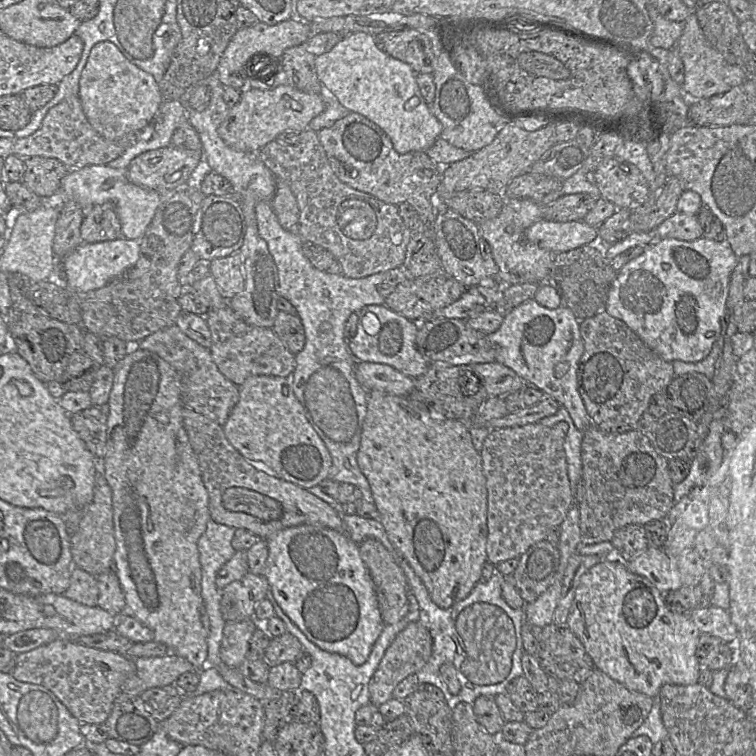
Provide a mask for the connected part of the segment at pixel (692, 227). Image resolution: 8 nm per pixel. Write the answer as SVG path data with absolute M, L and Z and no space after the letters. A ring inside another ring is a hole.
M677 206L676 212L657 226L655 232L658 239L674 238L683 241L693 241L703 237L703 230L698 221L697 215L679 213L677 212Z

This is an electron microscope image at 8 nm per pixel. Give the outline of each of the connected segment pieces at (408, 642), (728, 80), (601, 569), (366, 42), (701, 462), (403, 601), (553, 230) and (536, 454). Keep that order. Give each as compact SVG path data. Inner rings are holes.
M420 621L410 622L386 649L369 683L369 704L379 707L392 698L394 688L407 676L416 674L429 660L432 653L432 637Z
M693 11L685 20L685 27L677 46L684 65L682 88L690 99L701 100L725 93L743 83L749 76L745 67L727 63L721 54L709 44Z
M618 558L606 559L581 576L566 625L582 642L595 669L630 690L658 698L660 689L665 684L698 683L700 664L695 652L701 632L689 616L674 613L667 607L665 594L646 578L629 571L626 564Z
M365 32L343 35L343 38L330 51L315 58L315 68L324 88L332 92L350 112L357 112L382 128L398 153L426 152L440 138L442 125L431 112L431 104L425 101L420 92L416 81L417 73L409 64L382 51L377 46L373 35Z
M724 409L716 412L716 418L710 423L698 454L691 460L689 475L679 484L674 485L674 497L677 502L697 487L718 486L728 478L728 457L722 446Z
M365 539L359 544L359 551L375 584L384 624L399 622L409 611L410 585L405 573L377 539Z
M541 219L525 230L528 240L552 253L567 252L598 242L598 227L582 221L557 222Z
M566 422L552 426L532 423L492 429L485 438L480 456L487 488L487 562L497 565L519 558L532 545L545 540L551 530L559 529L570 507L575 504L564 450L567 430Z

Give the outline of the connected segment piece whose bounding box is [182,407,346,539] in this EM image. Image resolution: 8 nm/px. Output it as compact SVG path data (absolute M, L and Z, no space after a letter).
M186 407L182 411L182 419L190 445L199 462L202 481L208 493L212 521L234 529L245 529L260 539L299 525L313 525L345 532L345 524L334 507L307 489L247 461L229 443L222 426Z

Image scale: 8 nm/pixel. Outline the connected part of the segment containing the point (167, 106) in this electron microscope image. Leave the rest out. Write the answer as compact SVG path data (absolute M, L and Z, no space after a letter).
M180 100L163 101L151 124L142 129L137 139L107 165L127 169L136 156L171 145L174 130L188 121L185 105Z

